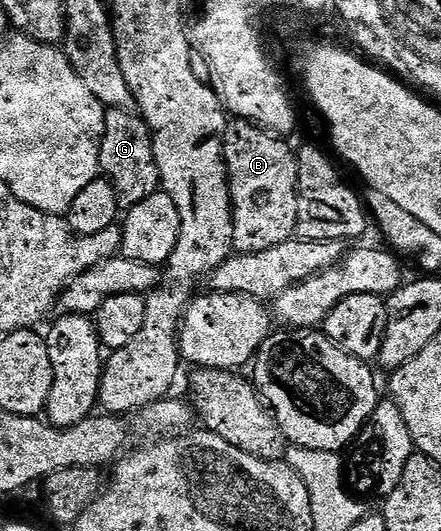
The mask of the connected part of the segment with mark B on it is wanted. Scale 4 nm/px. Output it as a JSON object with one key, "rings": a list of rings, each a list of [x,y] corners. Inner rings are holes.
{"rings":[[[233,119],[229,123],[224,135],[224,165],[228,171],[228,189],[232,195],[232,221],[234,222],[234,238],[232,239],[233,249],[237,253],[257,252],[258,250],[270,250],[270,246],[278,246],[282,242],[293,239],[296,236],[296,223],[298,222],[298,162],[296,152],[287,144],[287,139],[273,134],[262,127],[249,124],[246,120]]]}

